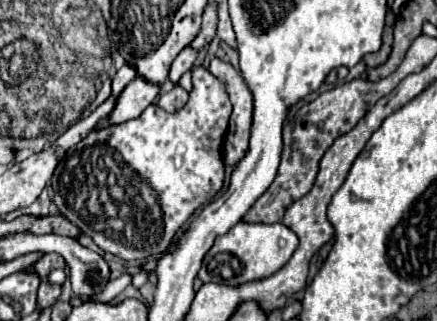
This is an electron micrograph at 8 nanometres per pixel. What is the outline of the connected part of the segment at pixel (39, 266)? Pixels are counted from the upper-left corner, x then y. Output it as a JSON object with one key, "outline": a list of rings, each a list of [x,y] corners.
{"outline":[[[44,253],[38,261],[34,261],[32,265],[28,265],[24,271],[34,271],[40,279],[46,279],[55,269],[64,269],[66,262],[60,255],[54,253]]]}

